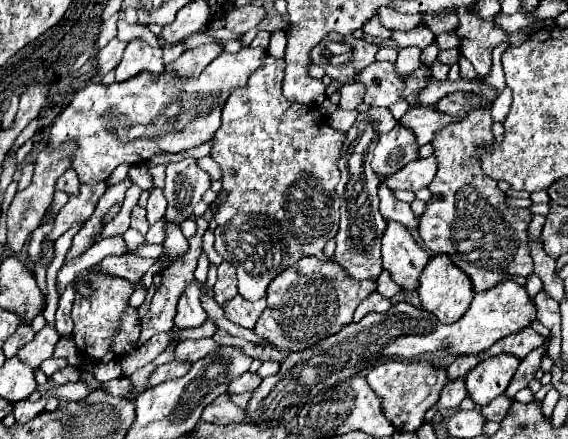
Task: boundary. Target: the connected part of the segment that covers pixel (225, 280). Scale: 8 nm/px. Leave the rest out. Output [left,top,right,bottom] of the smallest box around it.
[214,261,238,305]

